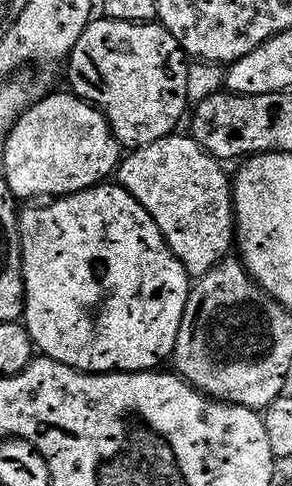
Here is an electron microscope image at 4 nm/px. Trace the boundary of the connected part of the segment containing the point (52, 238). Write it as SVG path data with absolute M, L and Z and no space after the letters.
M101 184L91 186L77 194L68 194L65 198L49 201L47 204L36 204L33 210L24 210L20 214L20 232L18 239L21 244L22 268L24 269L24 314L23 325L32 338L32 345L45 358L53 358L81 370L84 374L139 374L152 372L164 361L171 359L176 352L178 332L182 328L182 316L186 312L188 295L190 293L190 275L184 265L176 258L176 253L168 247L168 241L162 236L158 224L152 217L118 184Z

